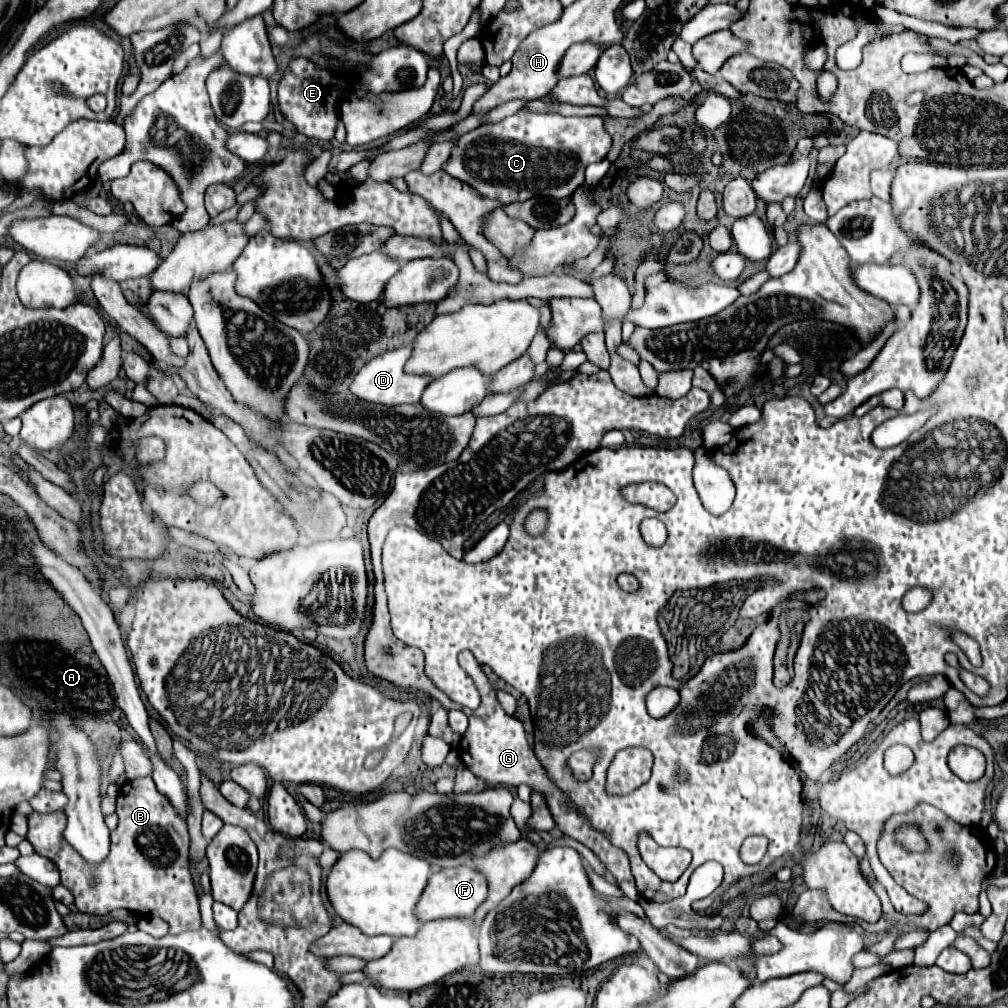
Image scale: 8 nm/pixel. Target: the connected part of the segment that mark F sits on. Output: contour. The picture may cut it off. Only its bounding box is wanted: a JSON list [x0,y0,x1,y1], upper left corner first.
[417,866,489,922]

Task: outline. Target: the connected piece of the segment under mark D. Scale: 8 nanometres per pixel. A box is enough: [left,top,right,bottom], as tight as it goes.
[351,346,433,404]

